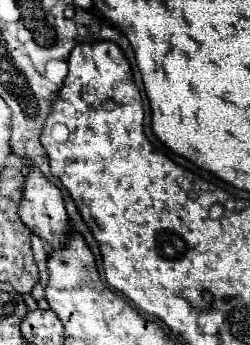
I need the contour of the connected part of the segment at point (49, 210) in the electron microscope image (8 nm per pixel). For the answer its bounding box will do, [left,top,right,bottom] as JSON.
[18,165,70,249]

